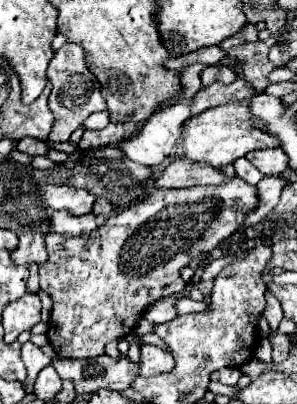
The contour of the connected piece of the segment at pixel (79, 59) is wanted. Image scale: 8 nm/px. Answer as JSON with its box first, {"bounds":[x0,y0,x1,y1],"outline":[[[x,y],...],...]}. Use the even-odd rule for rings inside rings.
{"bounds":[47,42,107,142],"outline":[[[67,42],[55,52],[55,56],[53,56],[53,60],[47,68],[47,78],[53,84],[53,90],[51,90],[51,96],[49,96],[49,108],[55,114],[55,124],[53,124],[53,130],[51,130],[47,140],[67,142],[71,132],[77,130],[89,114],[107,110],[107,104],[101,96],[101,86],[99,86],[97,78],[87,70],[83,48],[79,44]]]}

